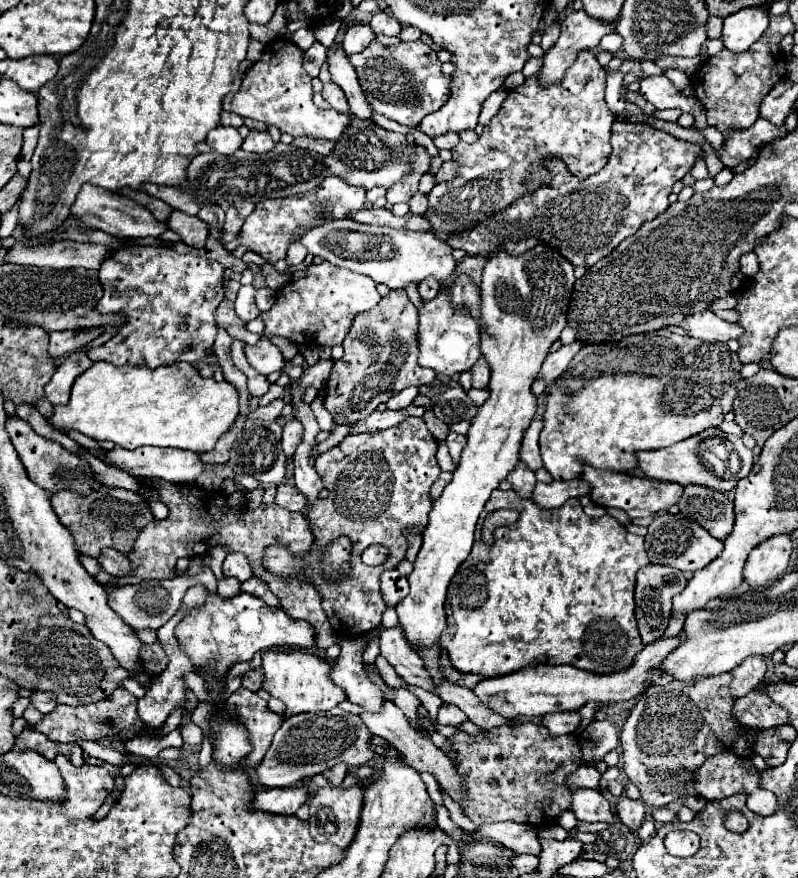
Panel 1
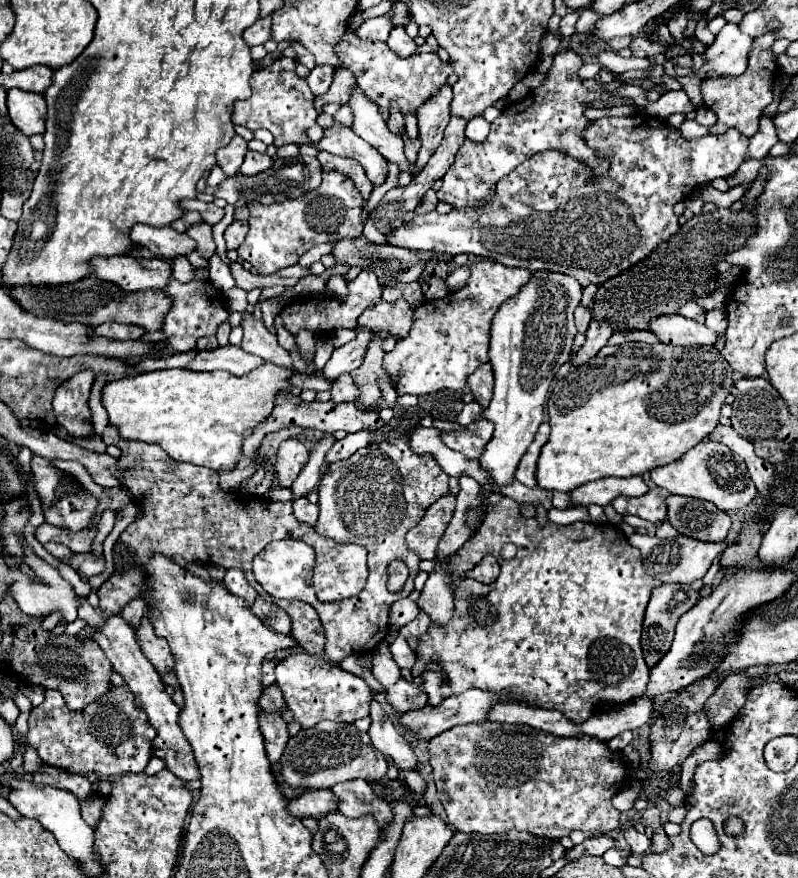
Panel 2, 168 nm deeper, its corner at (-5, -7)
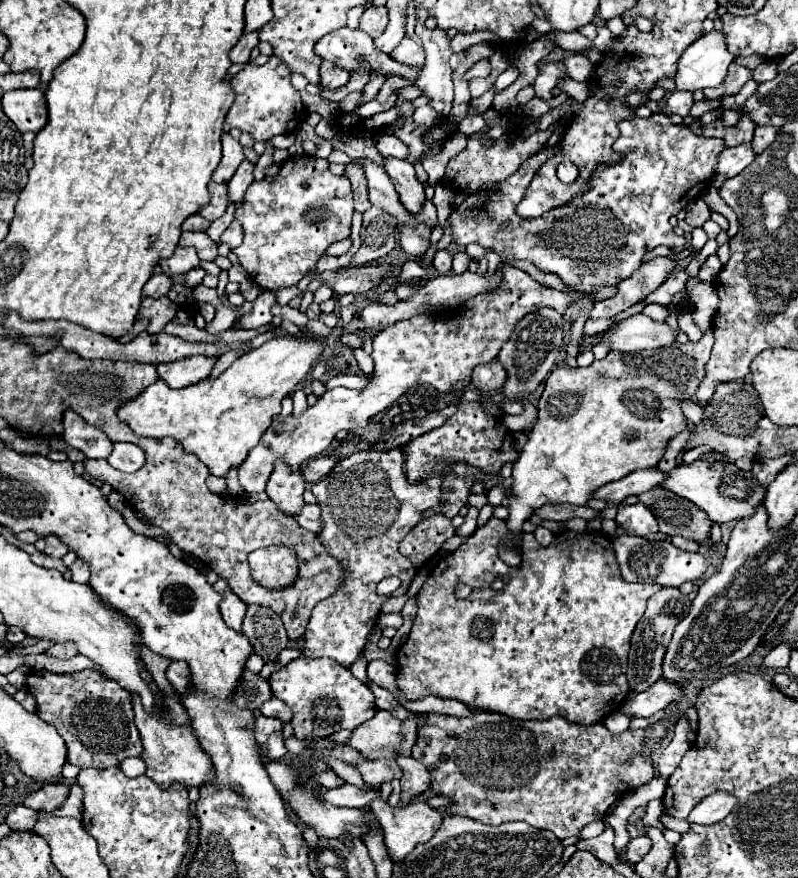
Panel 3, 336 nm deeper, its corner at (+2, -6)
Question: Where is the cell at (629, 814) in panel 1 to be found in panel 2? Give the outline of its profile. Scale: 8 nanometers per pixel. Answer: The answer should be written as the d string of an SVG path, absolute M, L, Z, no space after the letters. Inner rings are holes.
M629 826L627 830L623 830L623 834L625 834L625 840L631 846L633 854L645 854L649 850L649 844L651 844L649 838L645 834L637 832L635 826Z

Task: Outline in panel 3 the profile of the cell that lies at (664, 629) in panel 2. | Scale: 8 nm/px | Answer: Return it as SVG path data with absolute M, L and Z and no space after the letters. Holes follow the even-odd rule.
M662 587L658 593L650 597L648 609L644 617L638 621L630 641L630 657L628 657L628 669L626 669L628 687L630 687L628 699L632 699L632 695L638 695L640 691L646 691L654 681L662 677L662 659L664 659L666 647L672 639L676 623L680 623L680 619L684 619L688 611L690 611L690 599L674 587Z

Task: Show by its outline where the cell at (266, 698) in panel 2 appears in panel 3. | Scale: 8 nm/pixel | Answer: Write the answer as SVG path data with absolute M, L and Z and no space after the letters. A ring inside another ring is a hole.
M272 697L268 703L264 703L262 713L264 713L266 717L276 717L276 719L280 719L282 723L290 723L290 719L292 719L292 711L286 707L284 701L280 701L280 699L276 699L276 697Z

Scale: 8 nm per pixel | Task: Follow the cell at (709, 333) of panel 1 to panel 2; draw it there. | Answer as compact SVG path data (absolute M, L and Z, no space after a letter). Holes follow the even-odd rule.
M679 314L659 316L651 320L649 330L655 332L661 342L677 346L713 346L719 340L719 334L705 324Z

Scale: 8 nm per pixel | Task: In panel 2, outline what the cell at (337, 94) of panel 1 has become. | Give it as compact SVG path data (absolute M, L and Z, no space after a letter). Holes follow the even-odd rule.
M347 68L335 70L335 78L333 78L331 88L323 96L315 97L315 108L321 113L323 104L327 104L327 102L335 102L335 104L341 104L341 106L347 104L353 86L355 86L355 76Z

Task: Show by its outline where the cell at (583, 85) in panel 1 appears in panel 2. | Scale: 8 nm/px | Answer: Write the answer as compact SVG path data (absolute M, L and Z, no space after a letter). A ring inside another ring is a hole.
M557 52L555 62L541 80L541 84L535 90L531 90L531 94L525 100L505 108L501 116L491 124L491 132L483 142L463 142L455 156L455 162L443 176L443 186L437 190L437 198L441 202L451 204L453 210L479 206L495 196L495 186L503 176L507 176L521 162L543 150L559 150L563 154L569 154L575 160L583 162L587 168L591 168L593 176L605 176L611 168L611 160L601 158L597 150L589 148L583 138L585 128L591 124L585 112L591 106L591 102L601 100L605 90L585 88L583 78L577 74L581 66L583 58L577 52Z

